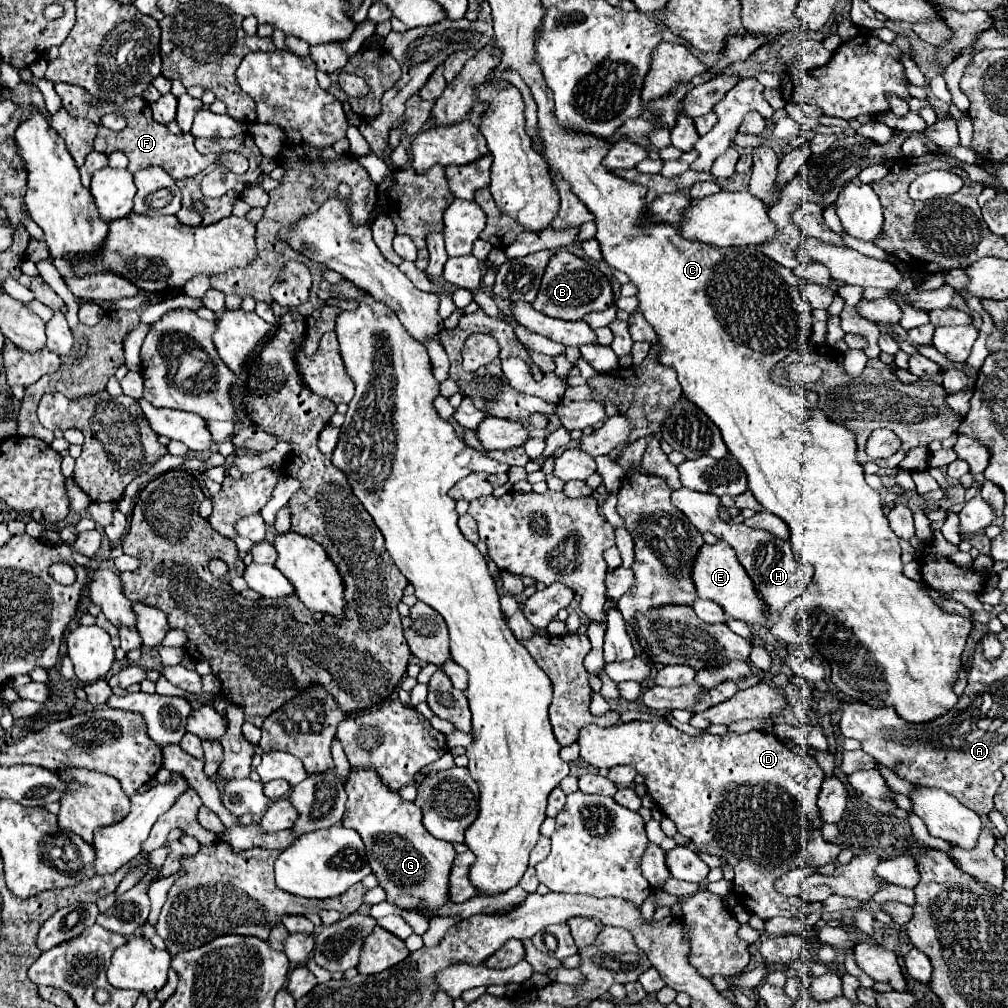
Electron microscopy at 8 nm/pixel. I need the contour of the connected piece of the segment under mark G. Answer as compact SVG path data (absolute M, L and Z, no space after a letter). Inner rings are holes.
M353 770L345 790L349 800L343 826L357 830L365 842L369 864L387 894L387 902L411 912L435 912L439 906L451 904L451 898L447 898L447 878L457 854L453 844L431 836L421 824L421 810L381 784L375 770Z

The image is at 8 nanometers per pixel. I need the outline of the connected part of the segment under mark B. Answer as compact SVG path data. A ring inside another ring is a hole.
M557 250L545 268L541 290L531 306L537 312L551 316L551 318L581 320L589 312L599 312L599 310L607 310L609 306L613 306L613 292L611 292L607 276L599 272L593 264L577 258L575 254L567 250Z

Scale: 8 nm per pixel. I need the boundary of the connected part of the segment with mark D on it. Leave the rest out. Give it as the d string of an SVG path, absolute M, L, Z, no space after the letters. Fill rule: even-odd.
M633 720L609 728L583 726L577 744L581 748L581 758L595 768L613 768L615 764L629 764L639 774L643 774L651 798L659 804L665 816L675 822L677 832L689 838L699 852L721 856L733 866L733 894L737 902L749 912L757 914L761 920L771 920L775 916L795 918L809 904L805 894L783 896L775 890L773 884L779 876L783 876L783 872L805 864L813 868L831 864L841 852L839 844L827 842L821 836L821 826L825 822L819 816L817 794L825 780L825 772L813 756L789 750L785 742L781 742L775 734L751 730L747 734L727 732L723 736L705 734L693 738L665 720Z

